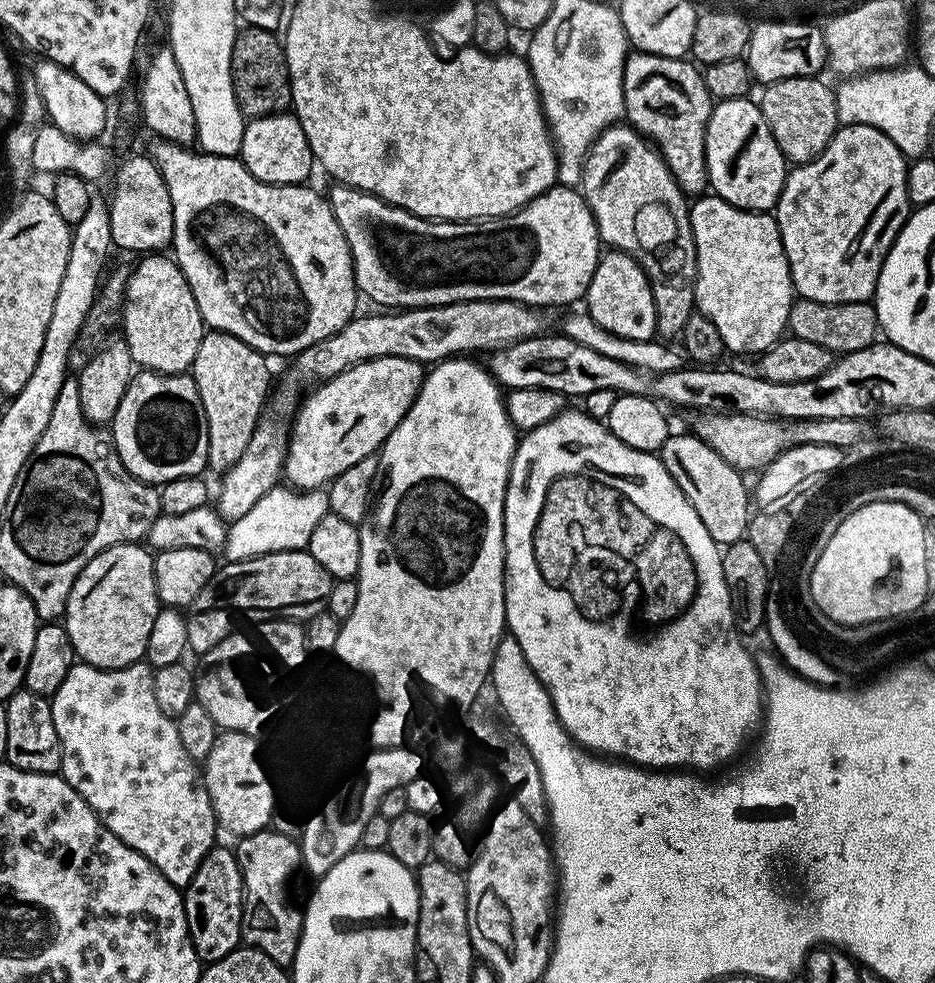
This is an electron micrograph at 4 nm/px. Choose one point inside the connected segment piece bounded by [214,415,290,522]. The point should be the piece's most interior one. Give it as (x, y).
(259, 470)

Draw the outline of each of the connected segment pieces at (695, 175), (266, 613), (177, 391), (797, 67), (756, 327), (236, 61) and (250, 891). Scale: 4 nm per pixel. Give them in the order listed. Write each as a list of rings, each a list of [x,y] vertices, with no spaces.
[[[639,50],[626,58],[624,116],[627,123],[651,141],[686,194],[700,194],[709,187],[706,126],[710,122],[713,103],[704,75],[693,61],[683,57],[670,59]]]
[[[307,552],[264,553],[246,561],[224,562],[187,609],[188,647],[211,654],[233,632],[261,620],[307,622],[328,607],[334,577]]]
[[[140,370],[135,373],[110,425],[112,441],[126,470],[145,484],[159,486],[174,478],[200,476],[208,468],[208,423],[198,386],[188,374],[165,374]]]
[[[760,22],[764,24],[756,24],[752,29],[752,37],[748,43],[748,51],[746,53],[747,69],[751,75],[753,81],[758,82],[761,80],[761,85],[767,86],[778,82],[782,78],[798,78],[799,76],[814,76],[819,77],[821,75],[820,71],[825,71],[826,65],[828,63],[828,51],[826,50],[826,44],[824,42],[824,33],[819,27],[815,28],[812,24],[768,24],[772,22]]]
[[[704,194],[691,201],[688,217],[696,247],[696,308],[699,315],[710,318],[710,322],[718,326],[718,334],[722,334],[722,342],[729,353],[759,354],[766,351],[779,340],[779,334],[788,326],[788,315],[794,299],[790,266],[775,215],[748,212],[745,208],[726,202],[721,196]]]
[[[241,27],[236,34],[233,53],[230,54],[230,74],[233,80],[234,98],[238,102],[240,113],[248,120],[277,116],[279,112],[289,111],[292,103],[292,87],[288,81],[284,46],[276,32]]]
[[[275,830],[255,832],[239,837],[234,851],[238,858],[240,873],[244,879],[244,913],[240,923],[243,943],[250,948],[265,952],[275,964],[291,965],[298,950],[300,931],[304,921],[303,911],[292,905],[288,883],[292,875],[301,871],[300,845],[293,837]]]

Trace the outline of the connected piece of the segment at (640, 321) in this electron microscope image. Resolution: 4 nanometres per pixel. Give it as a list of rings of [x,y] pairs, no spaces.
[[[608,250],[601,255],[594,270],[594,278],[590,278],[590,286],[586,293],[586,311],[594,318],[594,322],[598,322],[598,326],[610,330],[610,334],[618,334],[622,338],[631,340],[650,340],[656,336],[656,311],[650,282],[644,271],[640,269],[640,263],[624,252]]]

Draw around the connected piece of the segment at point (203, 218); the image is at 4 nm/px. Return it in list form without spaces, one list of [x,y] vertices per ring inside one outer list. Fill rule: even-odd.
[[[159,138],[151,142],[151,159],[156,161],[168,184],[170,202],[174,206],[174,234],[170,248],[209,329],[234,334],[234,338],[242,338],[242,342],[269,357],[292,358],[314,346],[314,342],[322,342],[340,332],[342,326],[352,321],[358,312],[352,255],[343,238],[332,240],[330,233],[319,232],[319,228],[336,228],[332,205],[323,195],[319,196],[304,184],[262,182],[246,170],[243,160],[234,156],[210,156]],[[292,268],[300,272],[300,280],[293,284]]]

